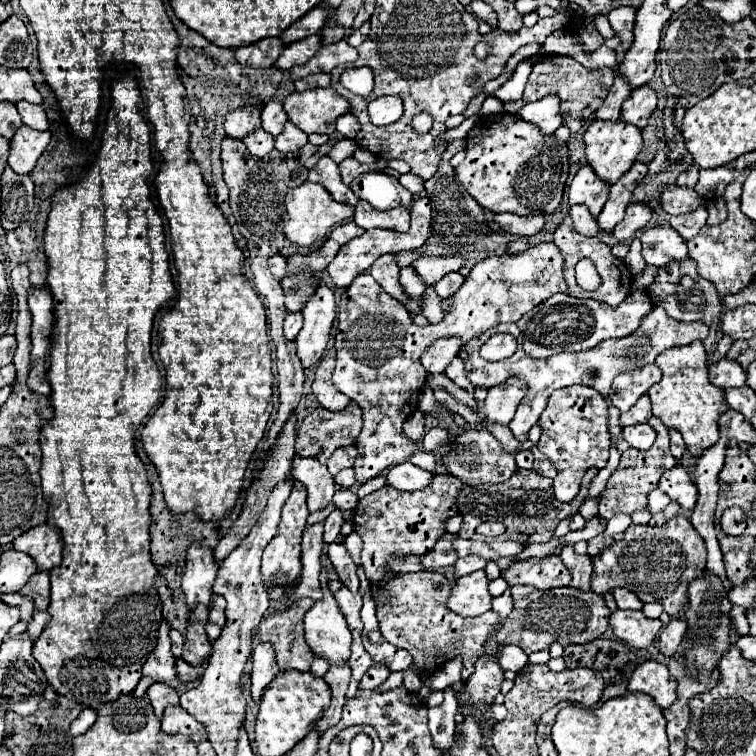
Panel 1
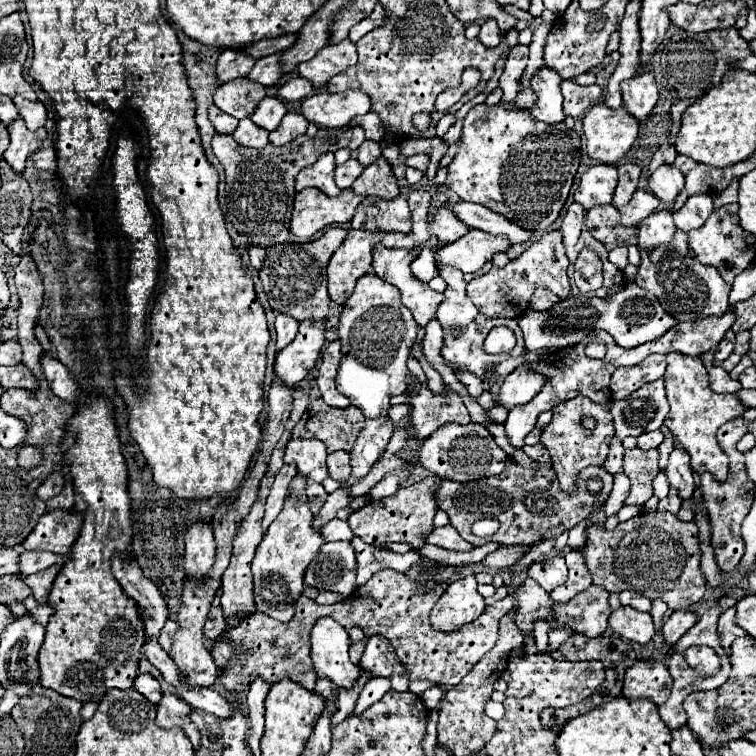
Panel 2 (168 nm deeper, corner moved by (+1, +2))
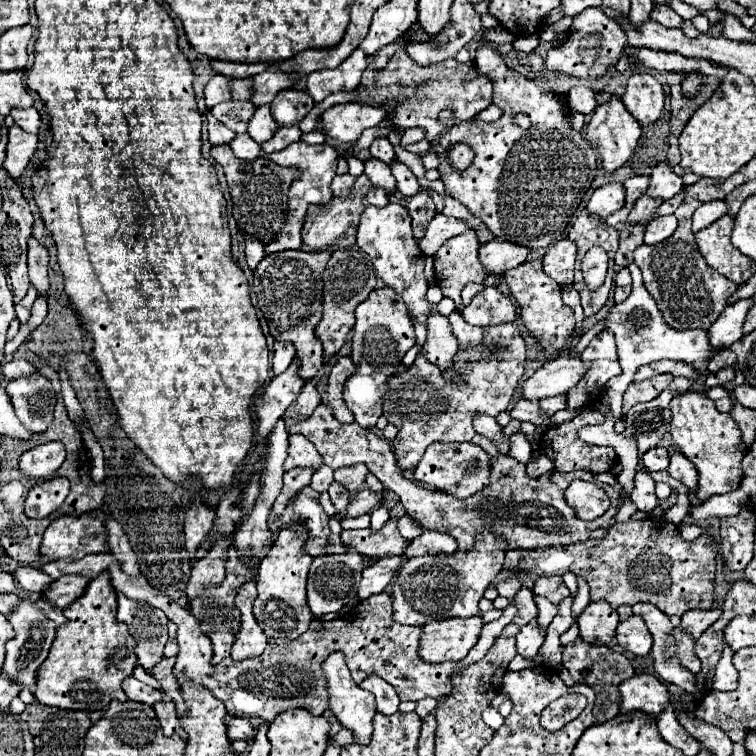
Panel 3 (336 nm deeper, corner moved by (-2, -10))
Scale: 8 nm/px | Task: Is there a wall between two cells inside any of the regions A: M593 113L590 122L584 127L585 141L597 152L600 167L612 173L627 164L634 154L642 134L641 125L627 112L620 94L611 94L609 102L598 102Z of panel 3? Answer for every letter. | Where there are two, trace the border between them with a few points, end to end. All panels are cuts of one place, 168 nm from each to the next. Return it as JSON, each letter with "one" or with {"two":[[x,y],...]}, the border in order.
{"A":"one"}

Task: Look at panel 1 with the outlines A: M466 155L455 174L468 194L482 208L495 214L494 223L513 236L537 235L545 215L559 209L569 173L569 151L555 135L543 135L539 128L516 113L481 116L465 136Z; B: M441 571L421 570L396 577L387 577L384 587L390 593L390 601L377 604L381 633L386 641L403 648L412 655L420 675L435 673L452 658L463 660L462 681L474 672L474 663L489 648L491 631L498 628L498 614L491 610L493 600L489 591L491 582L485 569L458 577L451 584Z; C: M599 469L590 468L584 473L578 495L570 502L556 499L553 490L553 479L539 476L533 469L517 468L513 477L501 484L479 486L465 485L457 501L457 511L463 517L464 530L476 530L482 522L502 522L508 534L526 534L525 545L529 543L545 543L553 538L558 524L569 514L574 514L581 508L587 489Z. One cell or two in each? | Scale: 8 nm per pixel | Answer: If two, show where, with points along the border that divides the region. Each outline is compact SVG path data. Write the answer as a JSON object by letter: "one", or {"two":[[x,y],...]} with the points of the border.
{"A":{"two":[[495,215],[501,212],[526,216],[538,213],[544,215]]},"B":{"two":[[452,584],[446,600],[446,605],[450,609],[465,616],[478,615],[490,609]]},"C":"one"}

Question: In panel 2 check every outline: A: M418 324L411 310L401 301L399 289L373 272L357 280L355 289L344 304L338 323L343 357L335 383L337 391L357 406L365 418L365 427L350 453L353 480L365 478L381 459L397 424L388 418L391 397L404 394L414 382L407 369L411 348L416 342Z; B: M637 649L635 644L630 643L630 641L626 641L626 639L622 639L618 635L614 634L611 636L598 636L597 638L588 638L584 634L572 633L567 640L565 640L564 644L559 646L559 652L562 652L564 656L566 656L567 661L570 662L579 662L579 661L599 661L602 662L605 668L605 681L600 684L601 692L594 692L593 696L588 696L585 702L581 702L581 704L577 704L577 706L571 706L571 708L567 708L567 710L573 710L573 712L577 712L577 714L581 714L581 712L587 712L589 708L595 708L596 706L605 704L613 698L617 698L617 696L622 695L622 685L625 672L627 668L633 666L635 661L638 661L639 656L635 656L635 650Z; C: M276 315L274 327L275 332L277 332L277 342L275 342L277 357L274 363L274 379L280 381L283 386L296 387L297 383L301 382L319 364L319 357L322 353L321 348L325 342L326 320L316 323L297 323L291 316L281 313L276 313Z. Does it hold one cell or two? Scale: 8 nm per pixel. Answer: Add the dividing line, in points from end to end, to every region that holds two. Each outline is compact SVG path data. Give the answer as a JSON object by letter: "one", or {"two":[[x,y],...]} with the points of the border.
{"A":"one","B":"one","C":{"two":[[300,323],[292,340],[277,353]]}}

